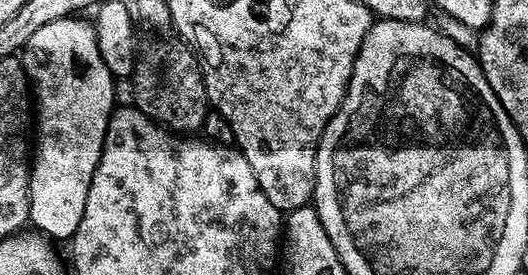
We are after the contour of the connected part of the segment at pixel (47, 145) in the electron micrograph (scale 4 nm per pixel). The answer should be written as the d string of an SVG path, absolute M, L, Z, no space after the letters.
M71 17L61 19L60 21L52 21L52 25L44 25L44 29L40 29L37 33L32 33L32 37L28 37L25 47L20 52L22 67L26 70L27 80L32 88L32 99L36 104L36 127L38 123L38 140L32 143L32 162L30 163L30 217L29 222L35 223L37 230L41 234L49 237L51 240L58 239L73 240L76 229L80 225L80 217L84 217L84 205L88 201L88 189L90 182L94 176L96 165L100 161L100 153L104 145L104 137L108 129L108 121L116 110L116 102L114 103L114 86L116 80L111 75L108 65L104 65L104 57L100 57L98 46L96 45L96 37L94 36L93 26L89 22L86 23L82 17Z

